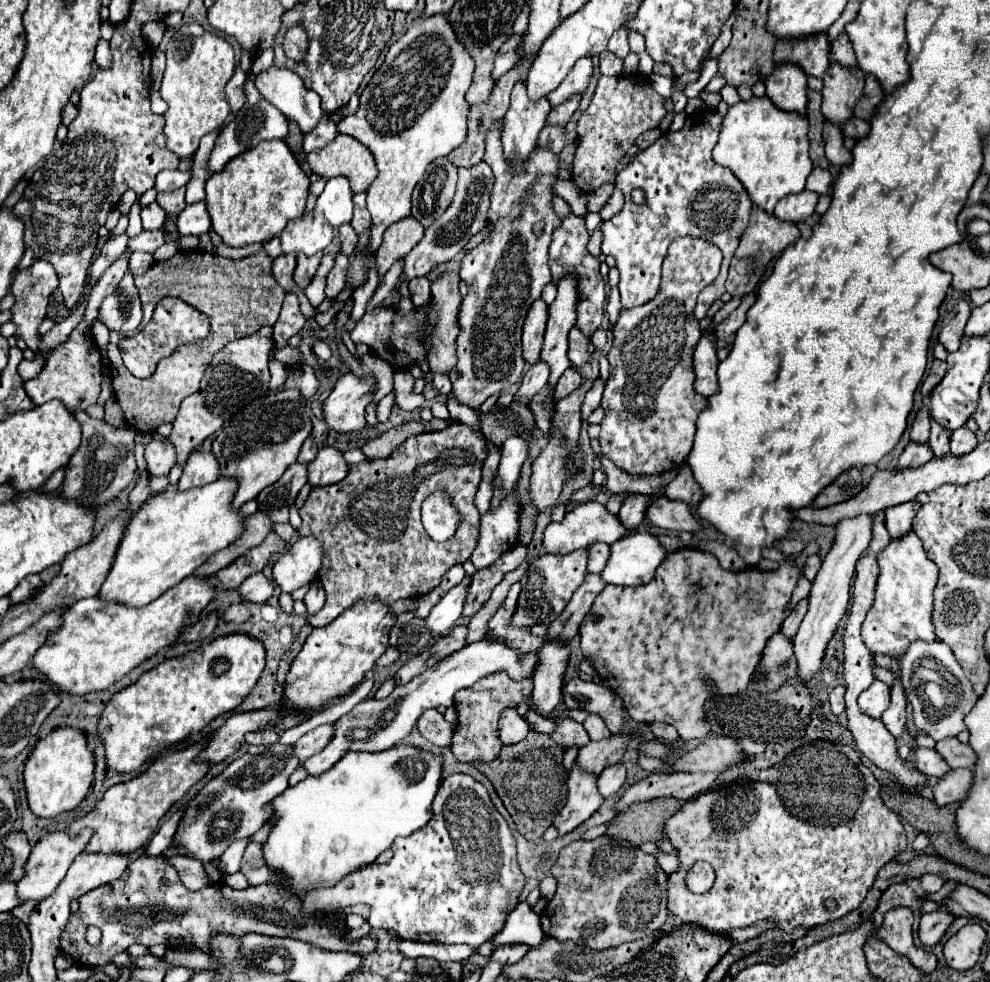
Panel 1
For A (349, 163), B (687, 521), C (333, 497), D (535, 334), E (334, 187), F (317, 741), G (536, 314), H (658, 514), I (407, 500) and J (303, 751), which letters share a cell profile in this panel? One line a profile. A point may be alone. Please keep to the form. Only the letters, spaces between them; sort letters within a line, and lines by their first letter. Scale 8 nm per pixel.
A
B H
C I
D G
E
F J

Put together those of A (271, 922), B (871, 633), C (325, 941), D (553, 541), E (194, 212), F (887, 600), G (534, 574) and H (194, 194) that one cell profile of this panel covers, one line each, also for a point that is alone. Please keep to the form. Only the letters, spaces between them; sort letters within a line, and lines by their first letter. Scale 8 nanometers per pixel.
A C
B F
D
E
G
H

